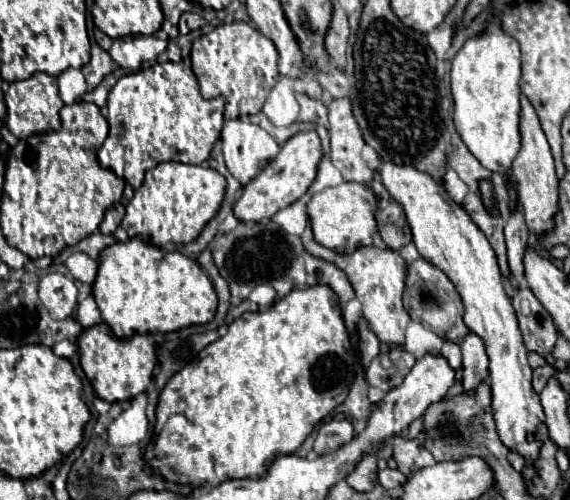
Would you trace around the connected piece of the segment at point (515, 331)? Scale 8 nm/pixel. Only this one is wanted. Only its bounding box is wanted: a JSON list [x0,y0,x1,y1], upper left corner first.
[379,163,545,467]

